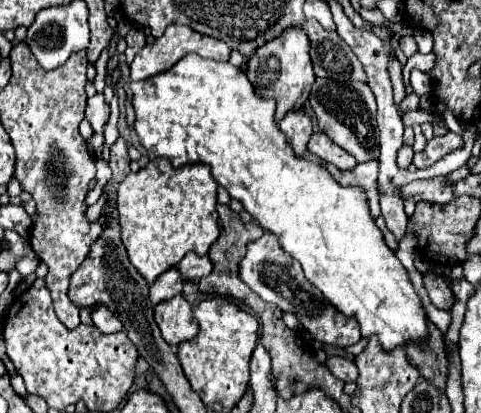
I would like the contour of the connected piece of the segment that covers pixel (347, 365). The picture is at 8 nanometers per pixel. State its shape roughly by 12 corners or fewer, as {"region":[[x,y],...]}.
{"region":[[329,357],[325,365],[341,381],[355,381],[351,359]]}

